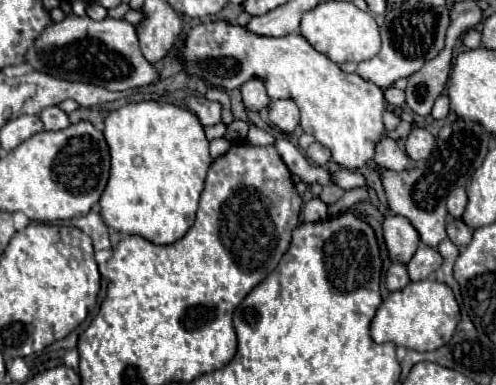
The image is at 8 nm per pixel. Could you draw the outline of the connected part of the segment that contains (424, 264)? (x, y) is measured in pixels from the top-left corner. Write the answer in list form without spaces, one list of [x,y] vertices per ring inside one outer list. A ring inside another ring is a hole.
[[[420,245],[416,255],[406,265],[408,273],[410,273],[410,279],[412,281],[422,281],[422,279],[432,277],[436,273],[436,269],[442,265],[442,261],[444,261],[442,255],[434,247]]]

